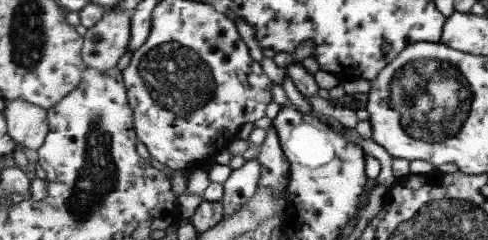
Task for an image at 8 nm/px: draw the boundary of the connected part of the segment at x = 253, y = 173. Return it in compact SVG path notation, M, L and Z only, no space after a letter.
M257 155L249 157L244 167L233 170L232 175L225 181L224 197L221 202L224 206L225 217L239 213L245 203L255 197L259 189L261 165Z

